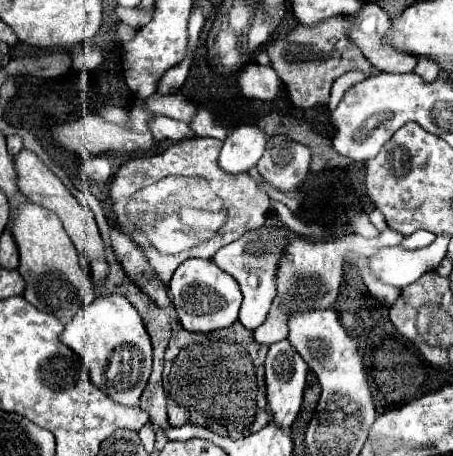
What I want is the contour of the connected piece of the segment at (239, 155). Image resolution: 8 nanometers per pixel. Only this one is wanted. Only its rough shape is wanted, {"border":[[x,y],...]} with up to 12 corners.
{"border":[[240,125],[220,151],[220,167],[248,173],[262,157],[266,135]]}

